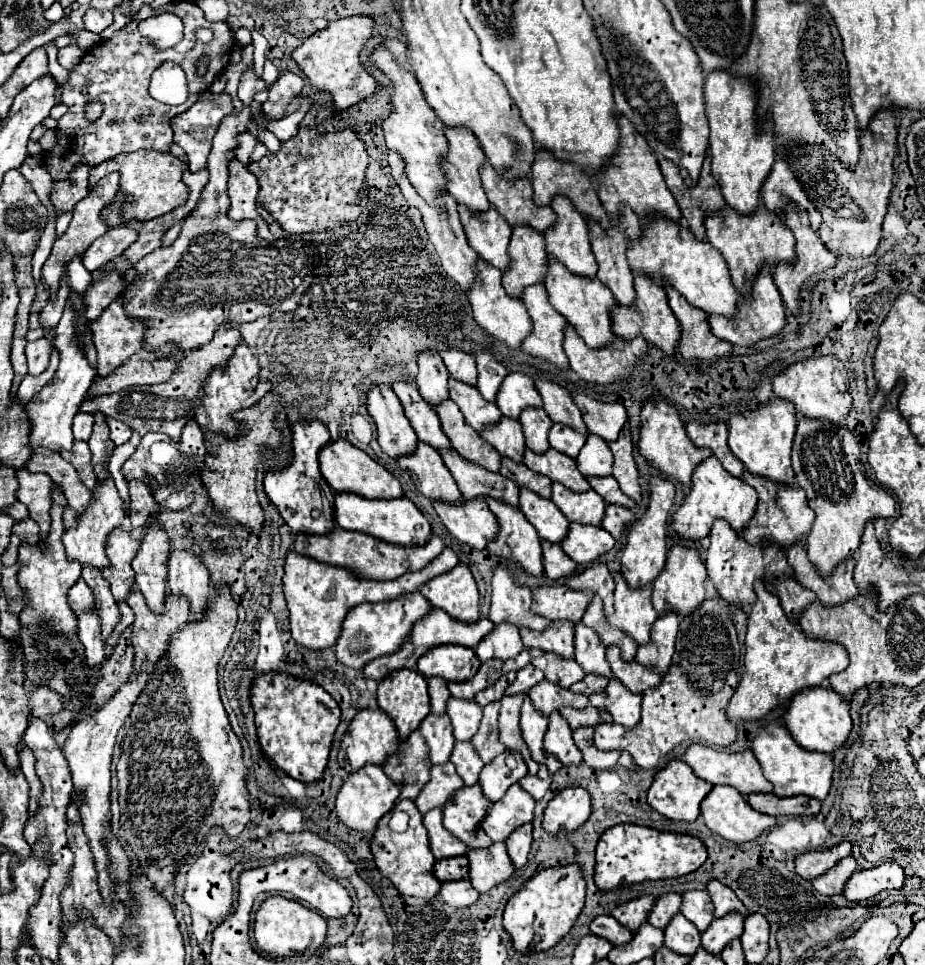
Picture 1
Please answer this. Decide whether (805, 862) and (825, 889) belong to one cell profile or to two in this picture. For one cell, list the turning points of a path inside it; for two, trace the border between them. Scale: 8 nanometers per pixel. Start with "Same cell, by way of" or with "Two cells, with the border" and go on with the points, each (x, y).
Two cells, with the border (811, 880), (822, 876), (822, 873), (829, 872), (830, 869), (834, 868), (834, 865), (838, 864), (838, 861), (852, 854)

